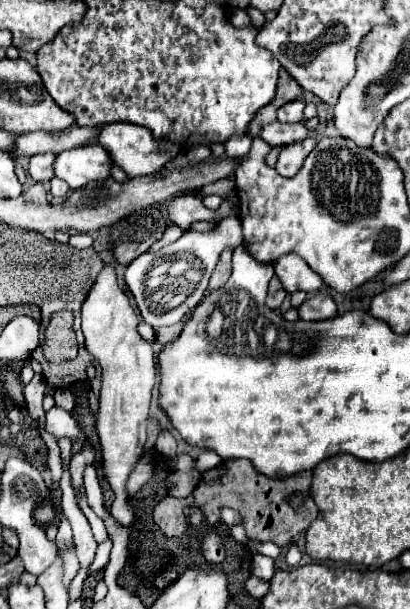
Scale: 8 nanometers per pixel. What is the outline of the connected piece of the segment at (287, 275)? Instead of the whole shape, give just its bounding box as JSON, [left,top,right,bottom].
[274,255,324,293]

